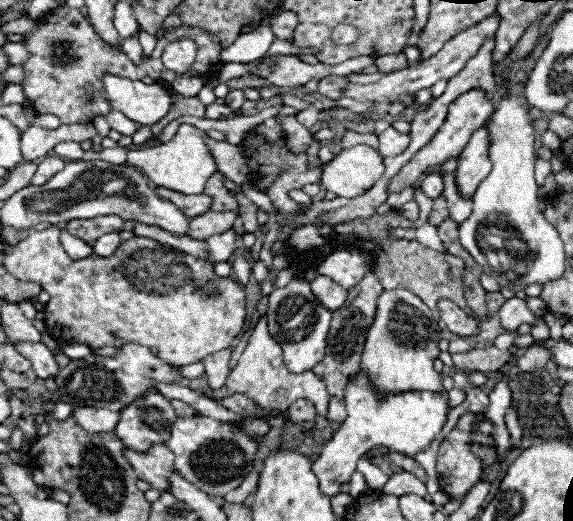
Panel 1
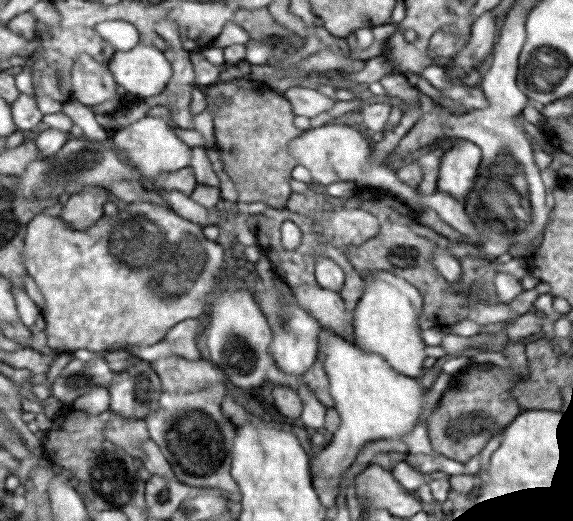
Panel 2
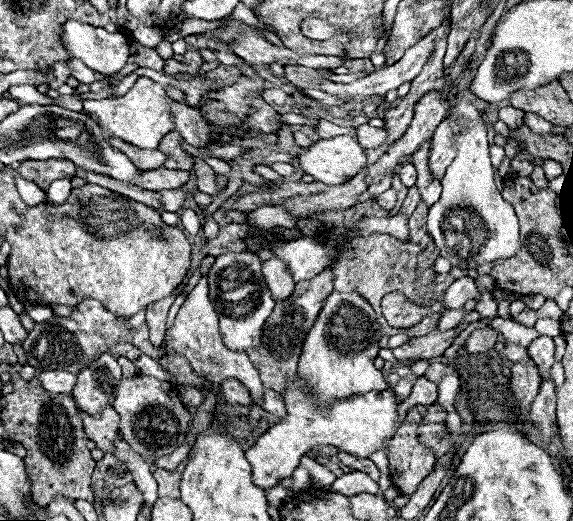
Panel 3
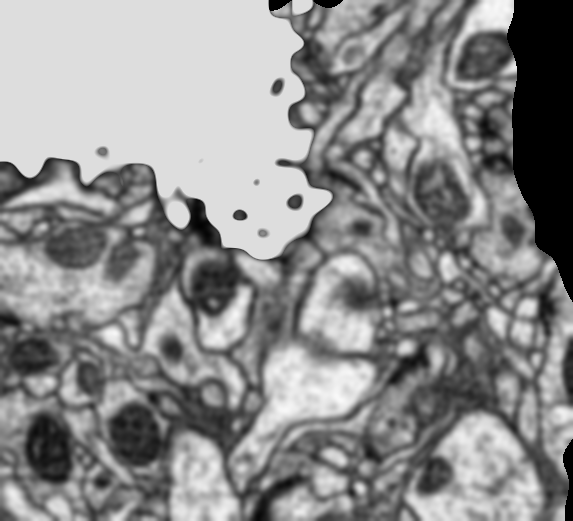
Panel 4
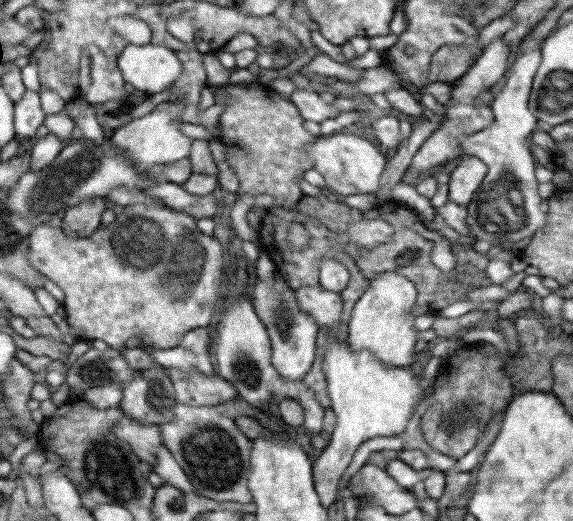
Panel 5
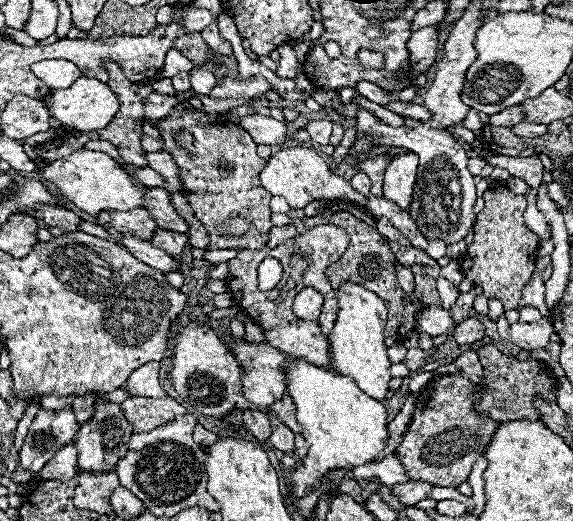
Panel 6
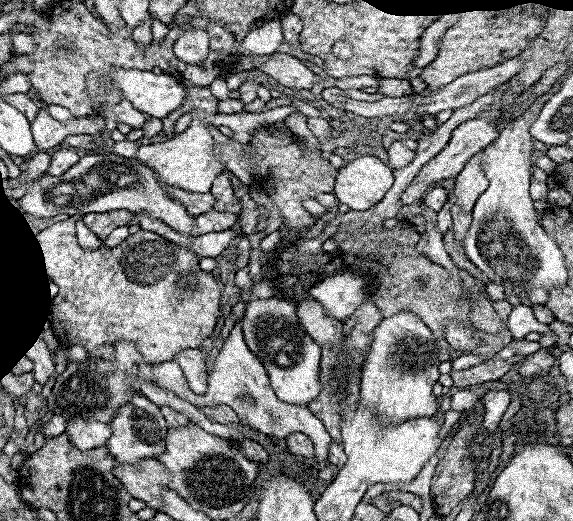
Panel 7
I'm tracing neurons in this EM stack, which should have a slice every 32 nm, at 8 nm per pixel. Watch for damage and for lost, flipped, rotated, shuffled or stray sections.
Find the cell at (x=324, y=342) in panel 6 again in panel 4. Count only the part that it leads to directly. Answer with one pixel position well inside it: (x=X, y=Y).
(x=265, y=271)

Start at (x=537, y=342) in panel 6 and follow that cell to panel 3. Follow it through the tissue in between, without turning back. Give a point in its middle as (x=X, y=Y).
(x=543, y=350)

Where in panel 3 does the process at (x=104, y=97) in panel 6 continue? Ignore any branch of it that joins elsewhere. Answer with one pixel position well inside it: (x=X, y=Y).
(x=103, y=52)

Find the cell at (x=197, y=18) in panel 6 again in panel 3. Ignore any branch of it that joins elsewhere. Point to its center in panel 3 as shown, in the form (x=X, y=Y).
(x=214, y=5)

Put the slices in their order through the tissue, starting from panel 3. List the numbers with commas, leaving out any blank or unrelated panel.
3, 1, 7, 4, 5, 2, 6

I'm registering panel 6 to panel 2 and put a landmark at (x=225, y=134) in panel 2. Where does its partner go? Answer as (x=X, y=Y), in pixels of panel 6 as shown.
(x=195, y=176)

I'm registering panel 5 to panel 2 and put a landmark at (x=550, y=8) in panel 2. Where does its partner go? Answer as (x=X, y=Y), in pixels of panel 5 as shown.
(x=566, y=33)

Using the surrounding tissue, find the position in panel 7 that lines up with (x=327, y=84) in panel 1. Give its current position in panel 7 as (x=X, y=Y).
(x=331, y=95)

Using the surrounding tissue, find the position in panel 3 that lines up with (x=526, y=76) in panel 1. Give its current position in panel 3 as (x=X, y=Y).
(x=473, y=75)

